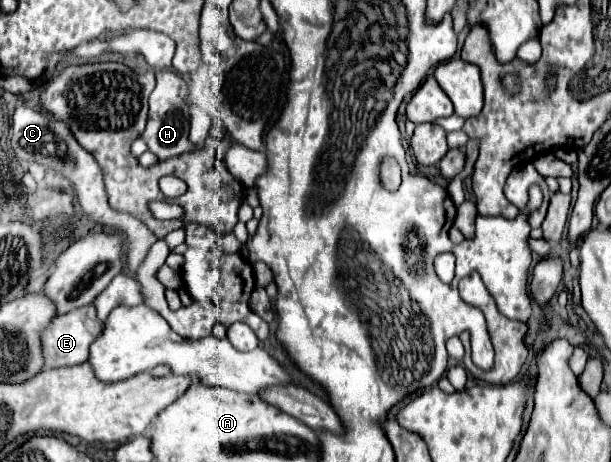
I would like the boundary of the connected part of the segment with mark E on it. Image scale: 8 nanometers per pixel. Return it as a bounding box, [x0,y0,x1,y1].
[42,306,102,368]

